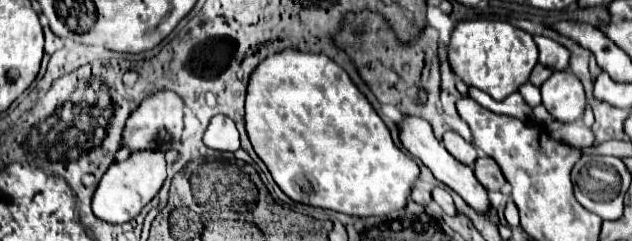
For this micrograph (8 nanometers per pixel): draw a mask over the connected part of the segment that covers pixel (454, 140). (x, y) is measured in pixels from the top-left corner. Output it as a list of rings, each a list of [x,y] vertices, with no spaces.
[[[446,131],[444,133],[444,147],[446,147],[446,151],[454,157],[454,159],[458,159],[460,163],[466,163],[466,165],[474,165],[474,161],[476,161],[476,147],[474,145],[470,145],[470,143],[466,143],[456,131]]]

